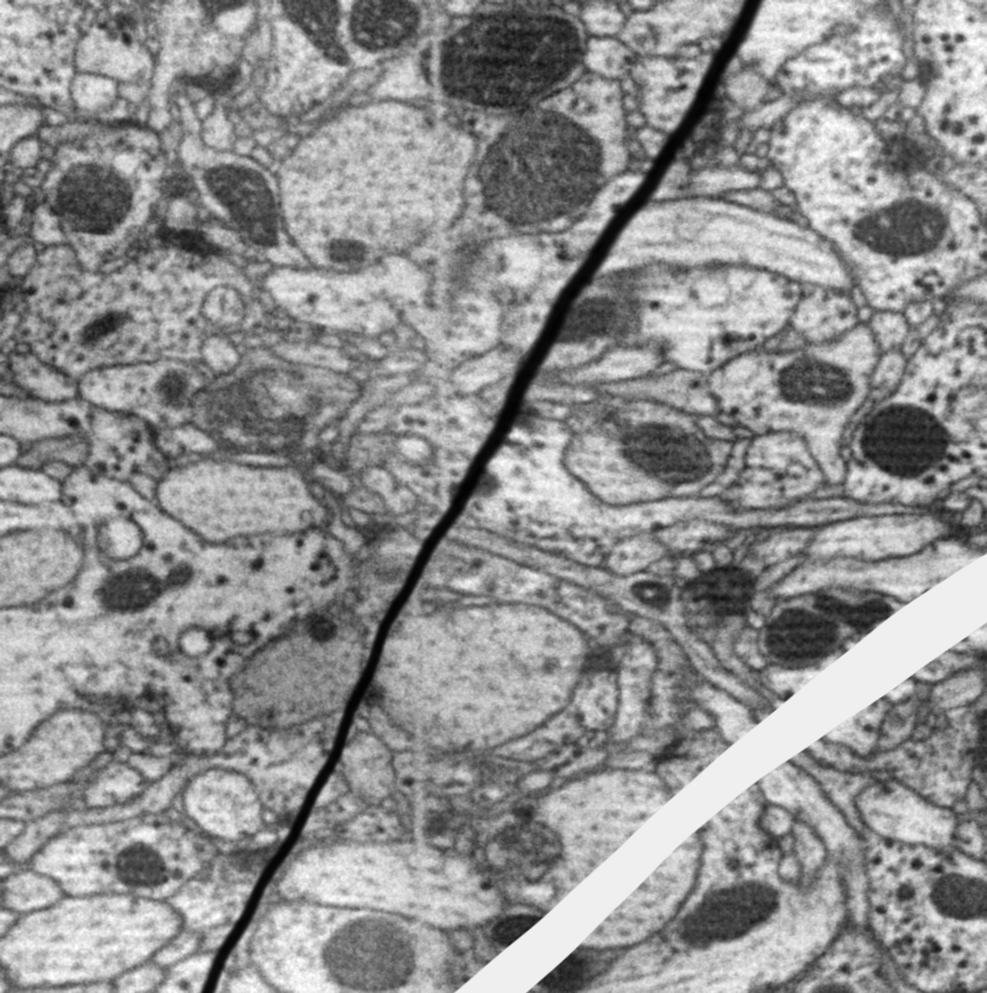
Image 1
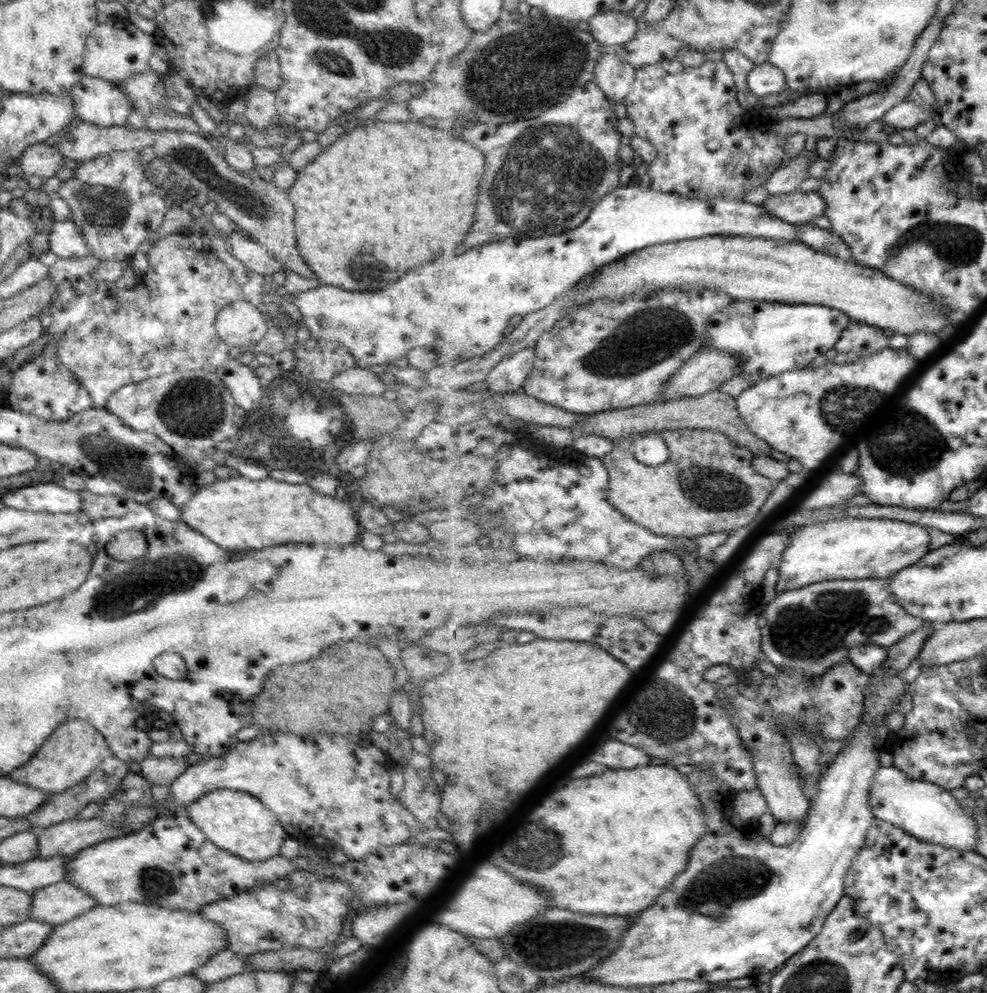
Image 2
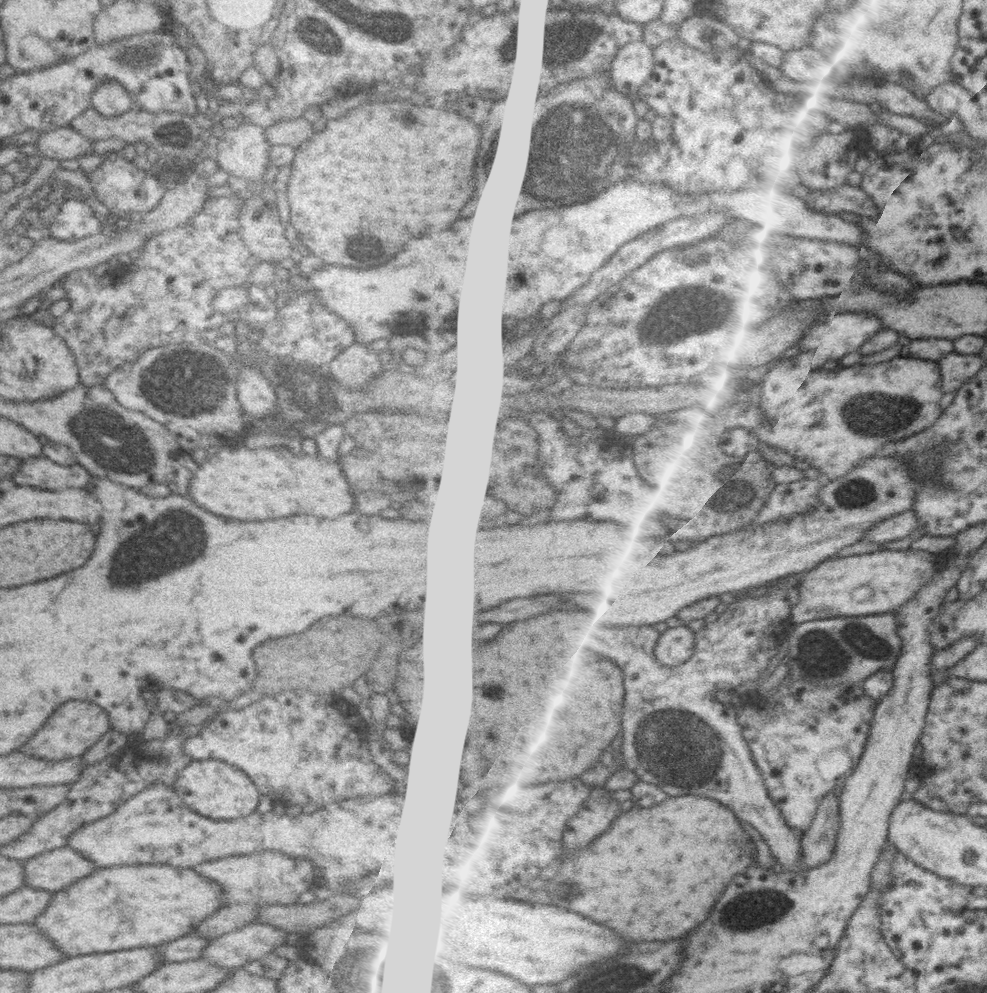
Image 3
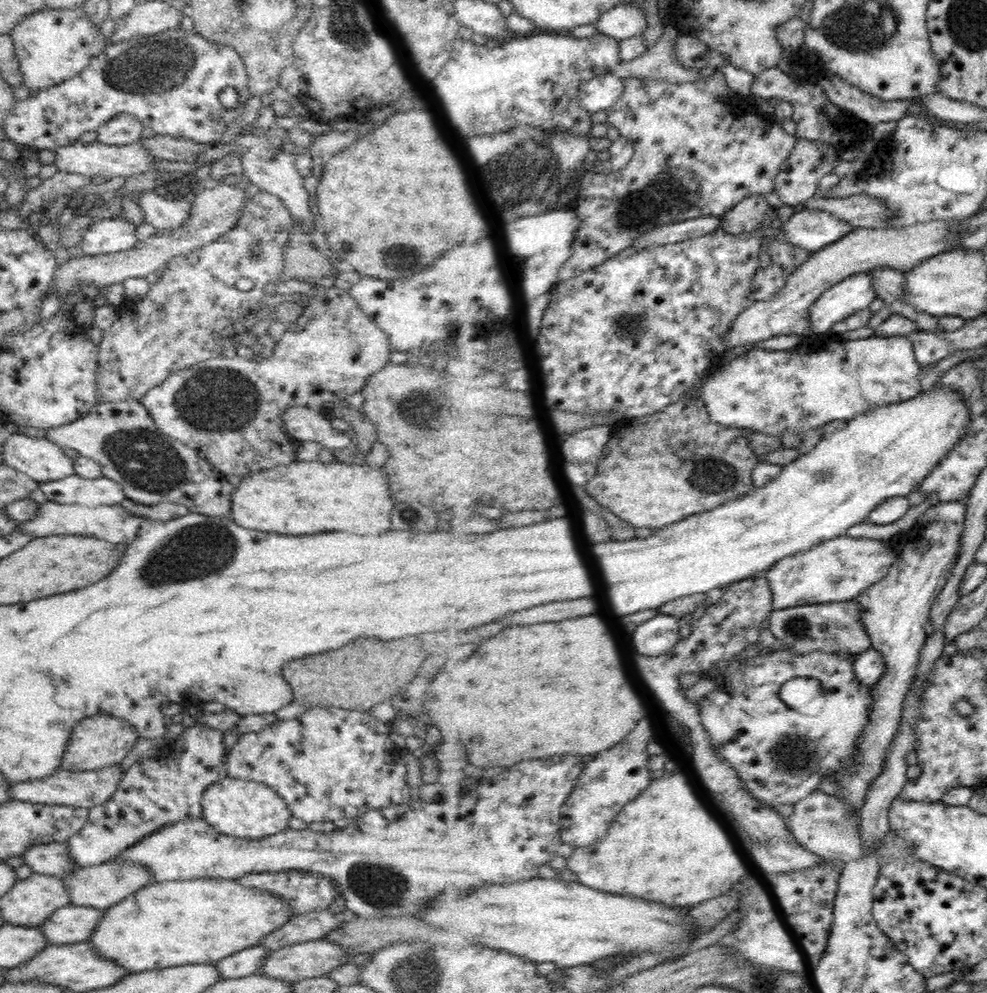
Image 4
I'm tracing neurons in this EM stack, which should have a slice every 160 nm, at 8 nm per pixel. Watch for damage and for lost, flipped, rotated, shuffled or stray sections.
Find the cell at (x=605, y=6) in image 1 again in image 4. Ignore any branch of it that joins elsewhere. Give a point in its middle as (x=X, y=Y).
(x=624, y=22)

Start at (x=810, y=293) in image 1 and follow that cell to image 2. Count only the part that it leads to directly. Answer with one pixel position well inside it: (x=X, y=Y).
(x=858, y=338)

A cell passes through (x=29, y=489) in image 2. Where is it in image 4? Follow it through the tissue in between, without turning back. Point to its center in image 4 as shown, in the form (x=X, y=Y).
(x=77, y=491)

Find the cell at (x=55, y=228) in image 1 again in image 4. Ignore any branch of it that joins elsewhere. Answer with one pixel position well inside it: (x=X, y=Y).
(x=103, y=236)

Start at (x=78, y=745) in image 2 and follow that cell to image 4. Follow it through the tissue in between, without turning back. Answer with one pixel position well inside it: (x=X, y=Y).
(x=100, y=742)

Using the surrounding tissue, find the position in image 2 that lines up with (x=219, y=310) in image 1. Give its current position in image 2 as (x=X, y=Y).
(x=230, y=328)

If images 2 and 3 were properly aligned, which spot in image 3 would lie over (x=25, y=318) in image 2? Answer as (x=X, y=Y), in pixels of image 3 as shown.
(x=10, y=295)

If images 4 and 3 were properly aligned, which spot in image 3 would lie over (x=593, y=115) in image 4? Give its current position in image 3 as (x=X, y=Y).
(x=633, y=93)

